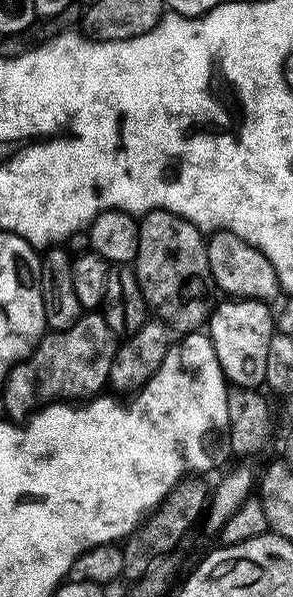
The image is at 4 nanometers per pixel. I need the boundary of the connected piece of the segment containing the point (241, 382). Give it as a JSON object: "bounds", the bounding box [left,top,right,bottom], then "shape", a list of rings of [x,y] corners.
{"bounds":[209,299,277,389],"shape":[[[223,299],[214,306],[209,318],[209,336],[213,351],[217,351],[217,363],[224,377],[232,386],[241,389],[259,389],[265,382],[265,359],[269,359],[271,336],[277,332],[277,321],[272,306],[265,301],[244,301],[242,299]]]}

